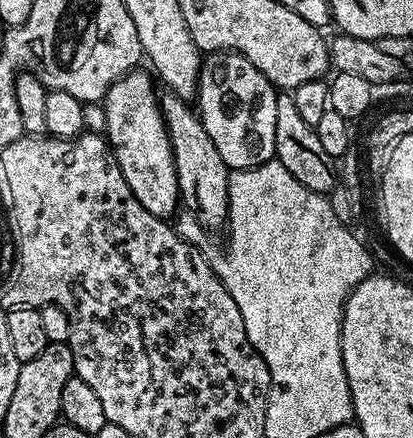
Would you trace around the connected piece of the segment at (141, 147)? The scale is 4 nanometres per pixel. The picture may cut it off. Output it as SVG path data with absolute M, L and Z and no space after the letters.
M132 69L122 73L105 90L103 133L119 163L119 171L123 171L123 179L127 179L127 187L131 187L131 195L135 195L135 199L139 199L139 203L143 203L151 215L169 219L177 205L179 209L182 200L173 138L161 108L159 93L153 90L154 74Z

